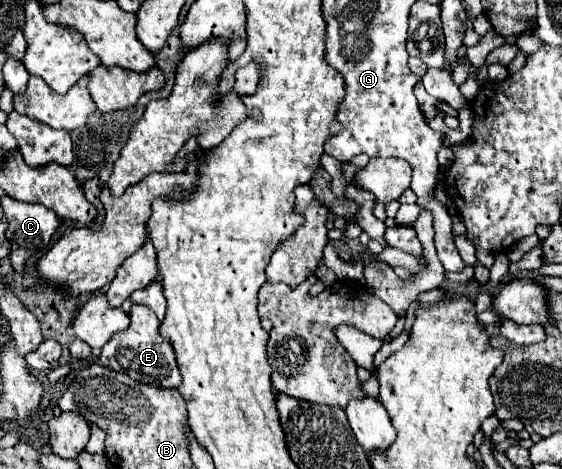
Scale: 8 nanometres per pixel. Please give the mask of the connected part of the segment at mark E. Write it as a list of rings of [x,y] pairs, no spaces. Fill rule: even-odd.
[[[133,304],[129,316],[131,316],[129,328],[117,332],[103,346],[103,352],[99,356],[101,364],[111,370],[125,372],[129,378],[145,382],[145,384],[153,384],[159,388],[177,388],[181,382],[181,374],[175,362],[175,350],[171,342],[159,334],[159,320],[143,304]]]

